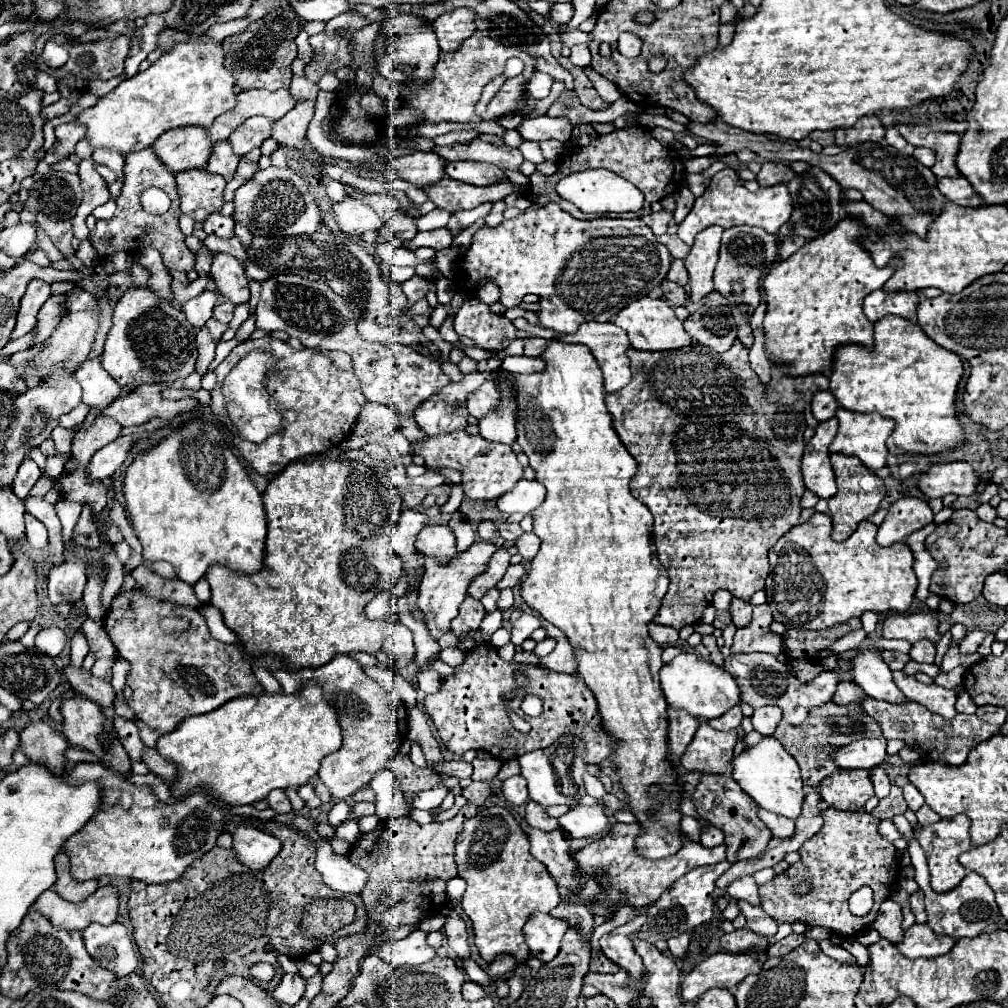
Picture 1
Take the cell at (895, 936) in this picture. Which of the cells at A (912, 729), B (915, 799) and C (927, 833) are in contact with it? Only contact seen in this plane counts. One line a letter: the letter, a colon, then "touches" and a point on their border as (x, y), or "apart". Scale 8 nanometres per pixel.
A: apart
B: apart
C: apart

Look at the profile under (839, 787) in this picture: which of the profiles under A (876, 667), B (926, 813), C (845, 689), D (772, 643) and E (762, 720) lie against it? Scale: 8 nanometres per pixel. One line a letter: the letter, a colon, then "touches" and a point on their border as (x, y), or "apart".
A: apart
B: apart
C: apart
D: apart
E: apart

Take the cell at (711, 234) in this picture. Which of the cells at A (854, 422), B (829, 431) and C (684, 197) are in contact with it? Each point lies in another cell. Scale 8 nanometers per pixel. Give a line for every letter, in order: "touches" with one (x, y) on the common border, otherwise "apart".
A: apart
B: apart
C: apart

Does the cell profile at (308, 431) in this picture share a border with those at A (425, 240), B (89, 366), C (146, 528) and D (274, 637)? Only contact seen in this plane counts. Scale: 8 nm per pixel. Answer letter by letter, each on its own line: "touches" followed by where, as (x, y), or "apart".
A: apart
B: apart
C: touches (239, 457)
D: touches (285, 466)

